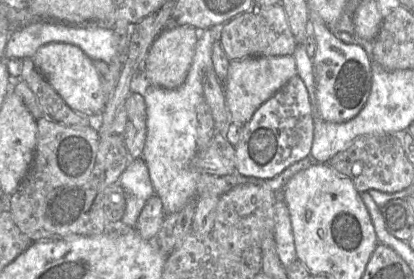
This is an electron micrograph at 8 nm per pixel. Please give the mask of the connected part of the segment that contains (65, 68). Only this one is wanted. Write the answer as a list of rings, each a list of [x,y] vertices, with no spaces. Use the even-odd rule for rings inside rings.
[[[48,43],[41,46],[33,60],[43,77],[65,103],[80,115],[96,117],[106,105],[106,95],[93,61],[77,46],[67,43]]]

